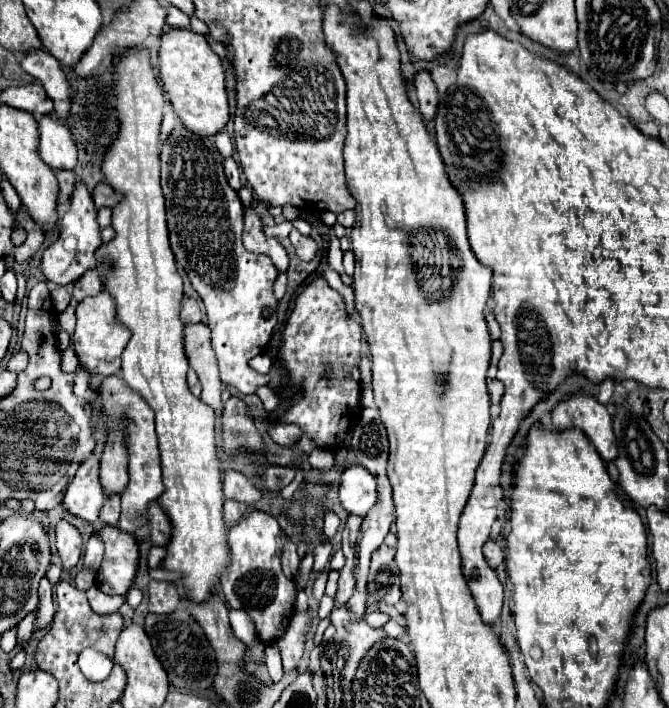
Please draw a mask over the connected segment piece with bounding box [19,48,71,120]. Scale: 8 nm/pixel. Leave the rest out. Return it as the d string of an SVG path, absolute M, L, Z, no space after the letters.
M35 48L35 50L29 50L27 54L21 54L19 64L27 74L31 74L43 82L47 96L55 102L55 114L61 120L65 120L69 116L69 106L71 106L69 104L71 86L61 70L61 64L57 62L57 58L53 58L43 48Z

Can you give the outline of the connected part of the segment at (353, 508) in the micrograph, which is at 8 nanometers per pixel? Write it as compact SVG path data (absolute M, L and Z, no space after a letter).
M347 466L341 474L339 498L349 514L365 518L379 500L377 482L363 466Z

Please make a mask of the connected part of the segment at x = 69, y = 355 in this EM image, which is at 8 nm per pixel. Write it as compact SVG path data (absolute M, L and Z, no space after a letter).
M69 346L67 350L63 350L61 352L61 368L63 368L63 372L73 372L77 366L79 366L79 360L77 360L77 354L75 354L75 350Z

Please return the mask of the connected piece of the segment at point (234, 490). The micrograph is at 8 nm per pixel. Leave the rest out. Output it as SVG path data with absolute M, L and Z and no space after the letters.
M225 470L223 490L227 500L237 500L245 504L253 504L261 498L261 490L237 470Z

